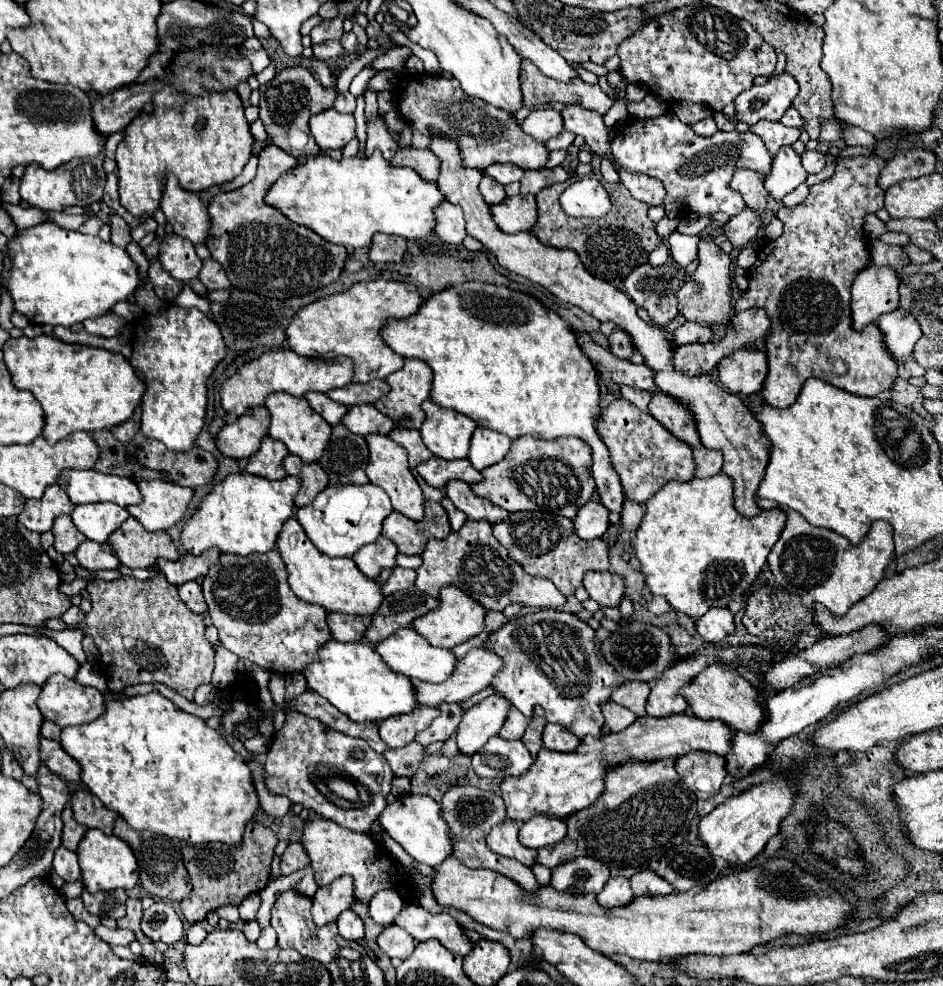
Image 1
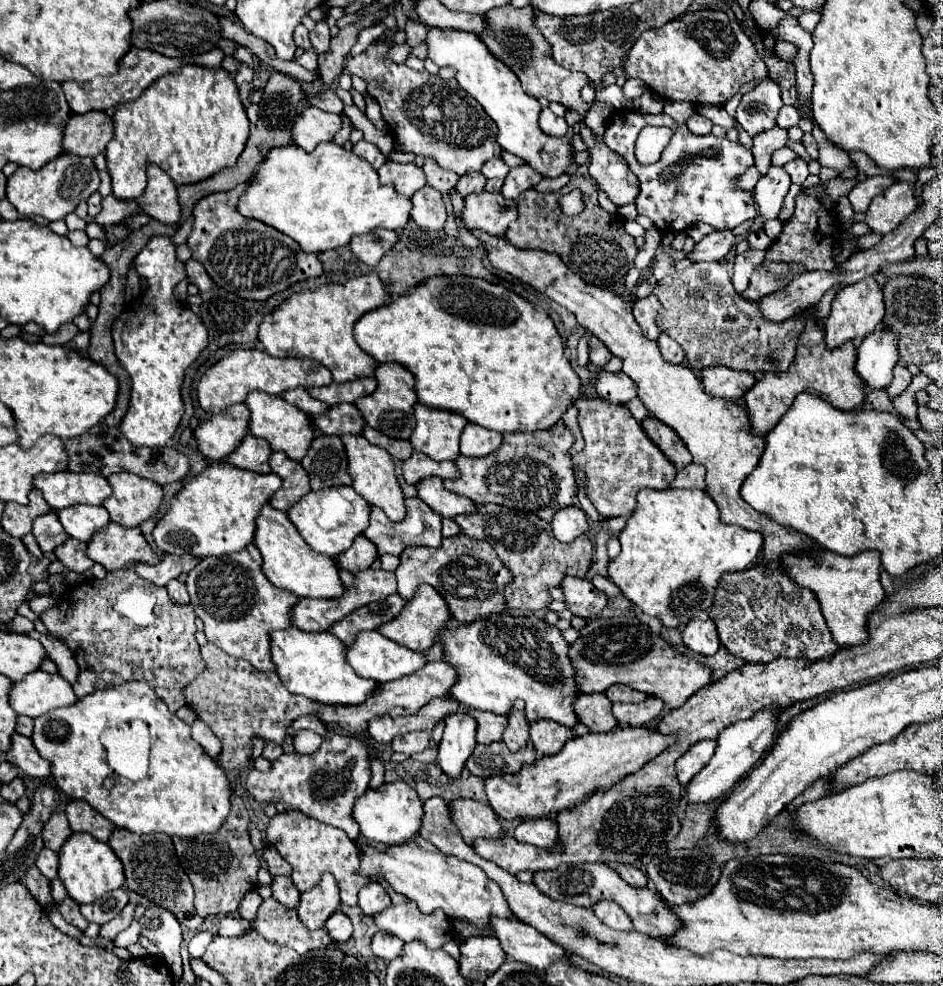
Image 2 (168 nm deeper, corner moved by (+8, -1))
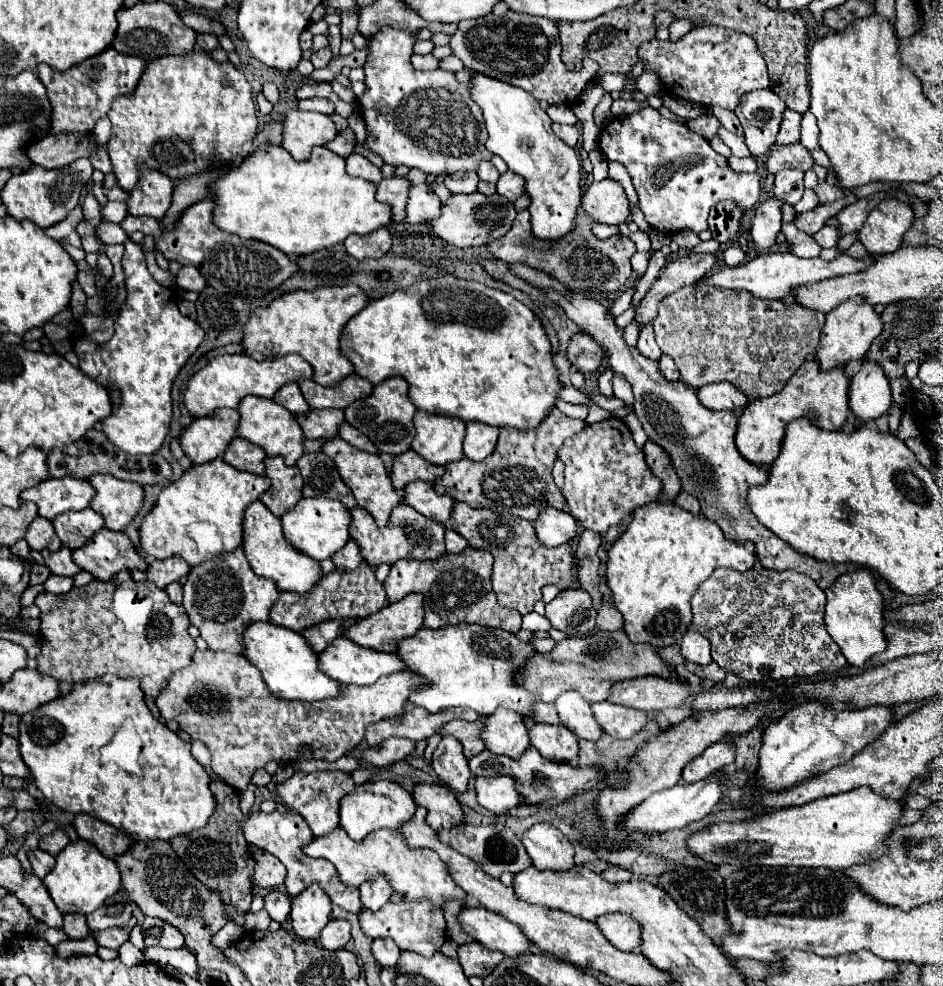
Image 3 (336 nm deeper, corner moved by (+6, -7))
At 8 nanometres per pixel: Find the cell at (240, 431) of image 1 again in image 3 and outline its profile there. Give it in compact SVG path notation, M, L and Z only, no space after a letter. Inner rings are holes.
M216 409L212 415L208 417L200 417L194 419L190 427L184 429L182 437L180 437L180 445L184 449L184 453L192 459L192 463L208 463L212 459L218 459L224 455L226 447L230 445L230 441L236 437L238 431L238 423L240 423L240 413L238 409Z

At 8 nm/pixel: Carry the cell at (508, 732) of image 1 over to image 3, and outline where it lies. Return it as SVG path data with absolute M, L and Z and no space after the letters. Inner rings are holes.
M484 719L478 721L452 721L448 723L448 727L444 727L444 731L440 731L440 735L456 735L462 745L464 745L464 755L470 759L476 753L482 753L486 749L484 741L482 741L482 733L486 729Z

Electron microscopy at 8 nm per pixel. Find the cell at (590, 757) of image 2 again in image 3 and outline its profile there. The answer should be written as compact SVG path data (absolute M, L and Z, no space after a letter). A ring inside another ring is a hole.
M500 775L500 777L476 777L476 795L478 803L486 807L488 811L502 815L514 807L526 805L522 795L514 787L516 779L510 775Z

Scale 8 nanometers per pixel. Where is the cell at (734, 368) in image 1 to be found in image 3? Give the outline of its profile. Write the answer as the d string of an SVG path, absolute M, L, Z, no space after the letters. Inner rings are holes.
M728 381L720 383L708 383L696 391L700 401L712 409L712 411L722 411L722 409L736 409L736 407L746 407L748 397L742 391L736 391L736 387Z

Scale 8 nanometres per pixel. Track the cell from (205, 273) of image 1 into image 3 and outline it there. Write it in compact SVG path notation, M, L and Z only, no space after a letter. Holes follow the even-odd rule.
M190 265L180 269L180 273L176 275L176 283L186 291L196 291L196 293L200 293L206 287L206 281L200 275L200 271L196 271L196 267Z

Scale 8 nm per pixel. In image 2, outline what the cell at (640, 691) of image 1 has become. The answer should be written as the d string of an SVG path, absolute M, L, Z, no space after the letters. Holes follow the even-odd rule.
M618 685L618 687L610 687L610 689L606 691L606 697L608 697L612 703L640 703L640 701L644 701L648 695L642 693L642 691L636 691L636 689Z

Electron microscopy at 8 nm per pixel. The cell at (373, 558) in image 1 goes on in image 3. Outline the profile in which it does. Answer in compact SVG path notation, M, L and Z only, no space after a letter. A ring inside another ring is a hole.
M350 539L350 541L332 557L332 561L336 563L338 571L354 571L354 569L358 569L360 563L364 563L364 557L362 557L362 553L360 553L360 545Z

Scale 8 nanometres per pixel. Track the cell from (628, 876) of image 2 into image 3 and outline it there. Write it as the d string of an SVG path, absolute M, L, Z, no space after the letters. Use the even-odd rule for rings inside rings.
M608 867L606 871L602 871L602 877L604 877L606 881L620 883L620 881L630 881L634 875L632 875L628 869L620 869L620 867Z

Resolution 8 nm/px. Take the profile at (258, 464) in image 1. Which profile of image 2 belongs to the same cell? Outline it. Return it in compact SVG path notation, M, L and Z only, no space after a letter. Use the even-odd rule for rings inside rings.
M248 433L242 439L242 443L238 445L238 449L234 453L230 453L226 459L228 459L228 463L232 463L240 469L270 473L270 465L268 465L270 453L272 453L272 449L264 439L258 439Z

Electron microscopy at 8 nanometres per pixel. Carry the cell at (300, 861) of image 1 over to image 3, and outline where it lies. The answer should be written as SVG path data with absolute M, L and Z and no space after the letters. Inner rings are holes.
M256 851L256 871L254 871L254 885L258 887L282 887L286 879L284 865L268 851Z

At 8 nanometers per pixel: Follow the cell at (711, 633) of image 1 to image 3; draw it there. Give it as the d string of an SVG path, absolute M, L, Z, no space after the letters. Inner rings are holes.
M686 631L682 637L682 657L686 661L698 663L698 665L708 665L712 661L710 657L710 641L696 633L696 631Z

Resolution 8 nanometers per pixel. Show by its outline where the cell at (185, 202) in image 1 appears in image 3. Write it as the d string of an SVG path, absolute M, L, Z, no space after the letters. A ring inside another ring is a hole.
M144 167L136 187L128 197L130 215L148 215L154 219L164 219L172 201L172 181L160 171Z

